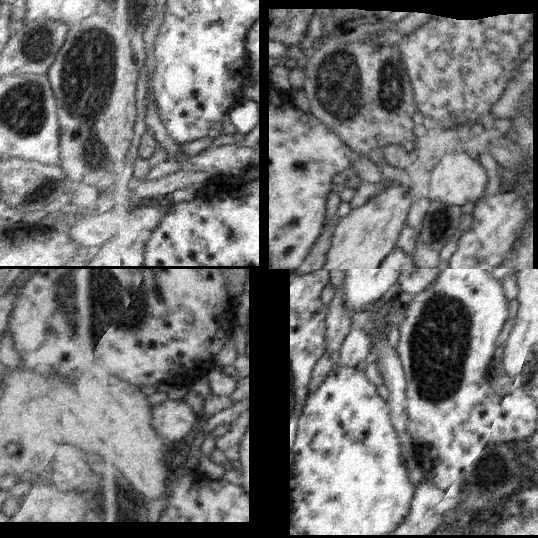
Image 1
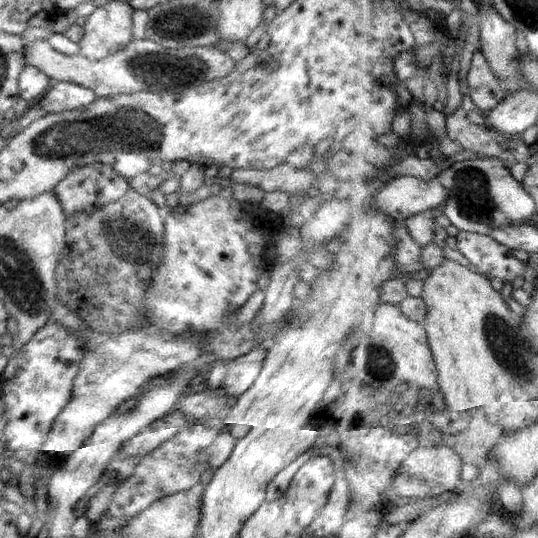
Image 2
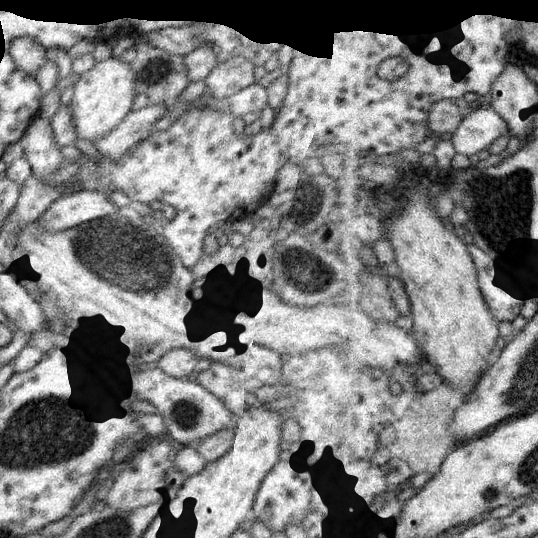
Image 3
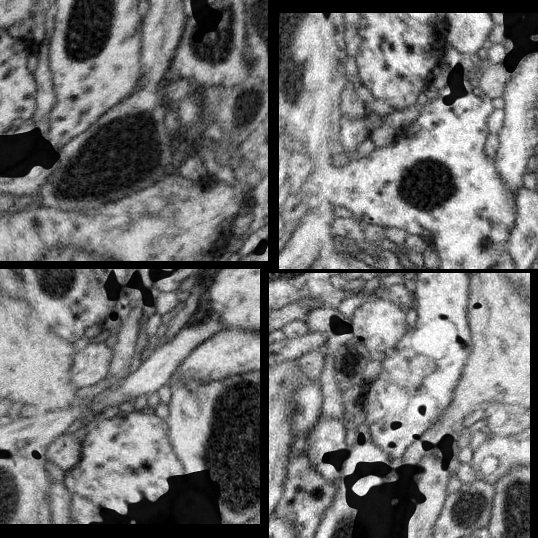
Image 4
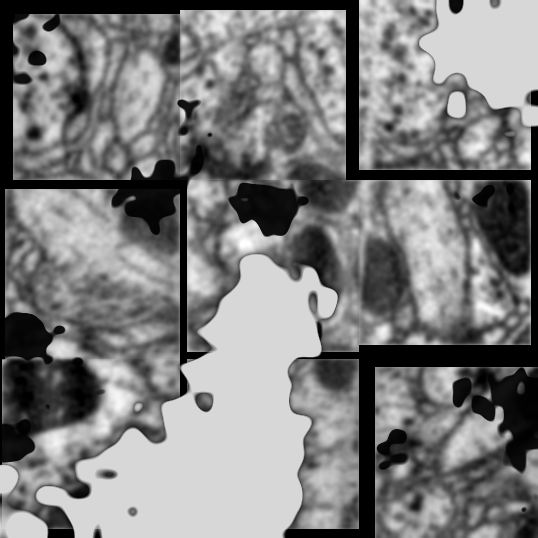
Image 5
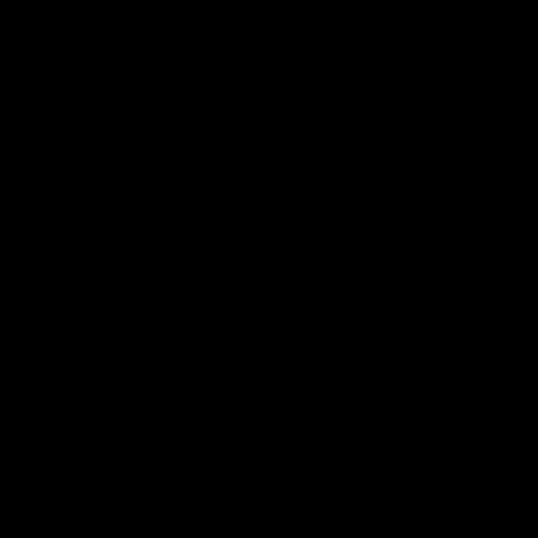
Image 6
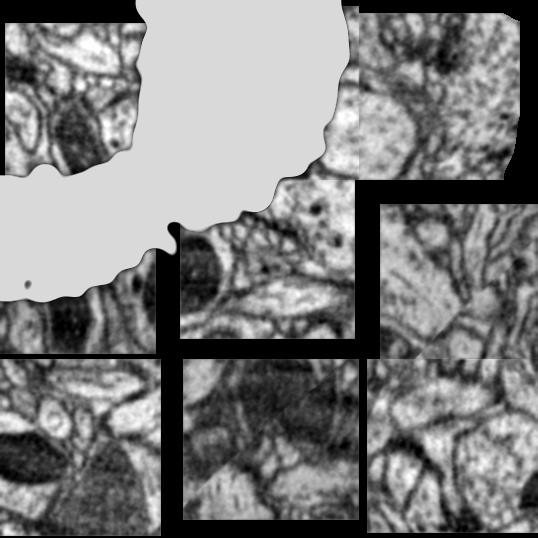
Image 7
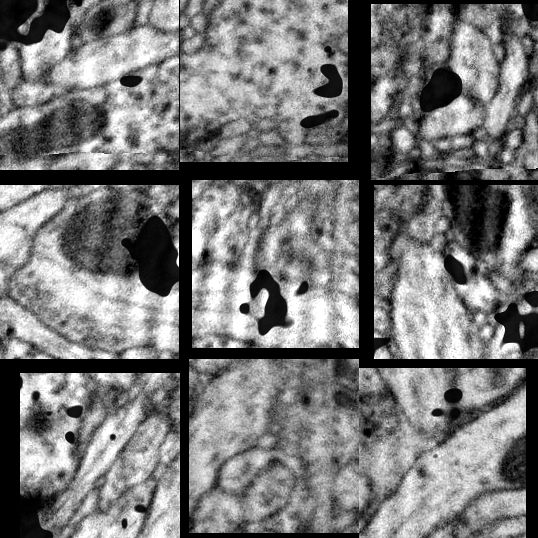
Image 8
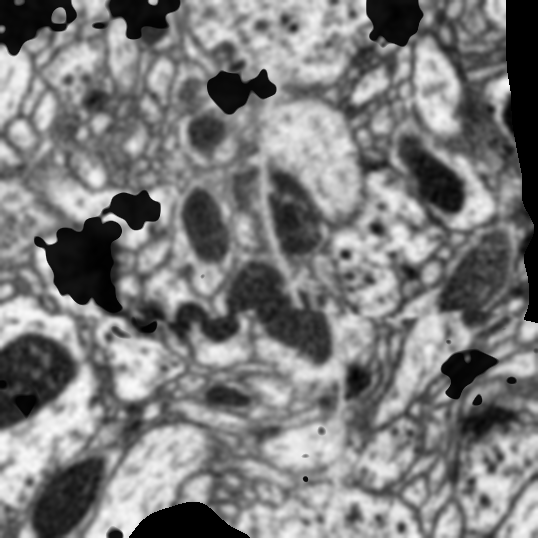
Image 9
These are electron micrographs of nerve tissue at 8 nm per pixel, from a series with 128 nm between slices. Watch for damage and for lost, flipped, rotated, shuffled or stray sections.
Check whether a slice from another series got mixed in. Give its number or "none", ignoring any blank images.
7

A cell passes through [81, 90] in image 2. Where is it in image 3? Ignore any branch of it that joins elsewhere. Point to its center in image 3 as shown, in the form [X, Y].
[138, 125]

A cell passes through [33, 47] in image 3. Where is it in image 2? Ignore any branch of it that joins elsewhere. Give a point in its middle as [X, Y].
[146, 67]

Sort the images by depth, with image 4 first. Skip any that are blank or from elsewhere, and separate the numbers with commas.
4, 1, 9, 5, 3, 8, 2

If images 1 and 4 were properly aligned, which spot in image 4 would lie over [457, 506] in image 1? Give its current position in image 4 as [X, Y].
[76, 175]

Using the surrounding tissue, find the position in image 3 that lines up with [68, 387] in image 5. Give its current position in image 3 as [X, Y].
[69, 431]

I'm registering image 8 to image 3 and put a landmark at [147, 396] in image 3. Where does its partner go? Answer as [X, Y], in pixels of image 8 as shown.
[137, 385]

